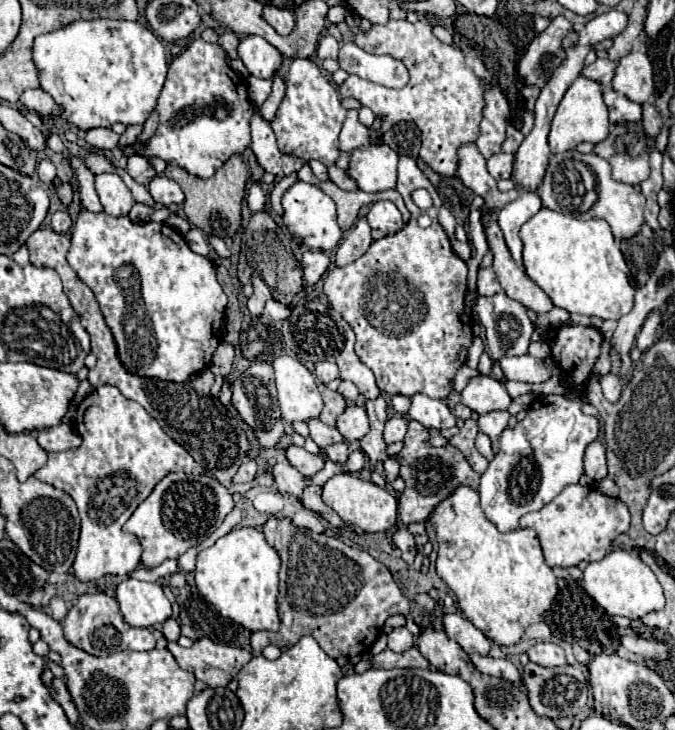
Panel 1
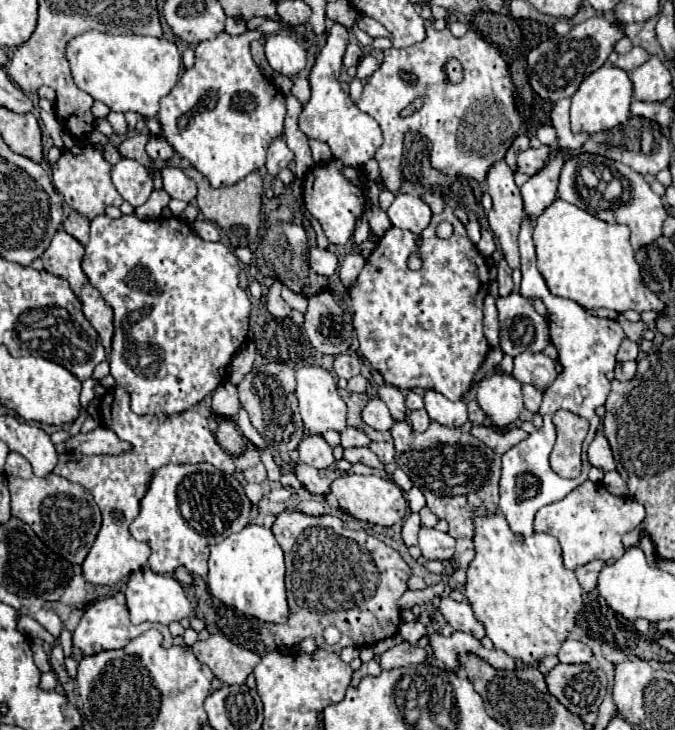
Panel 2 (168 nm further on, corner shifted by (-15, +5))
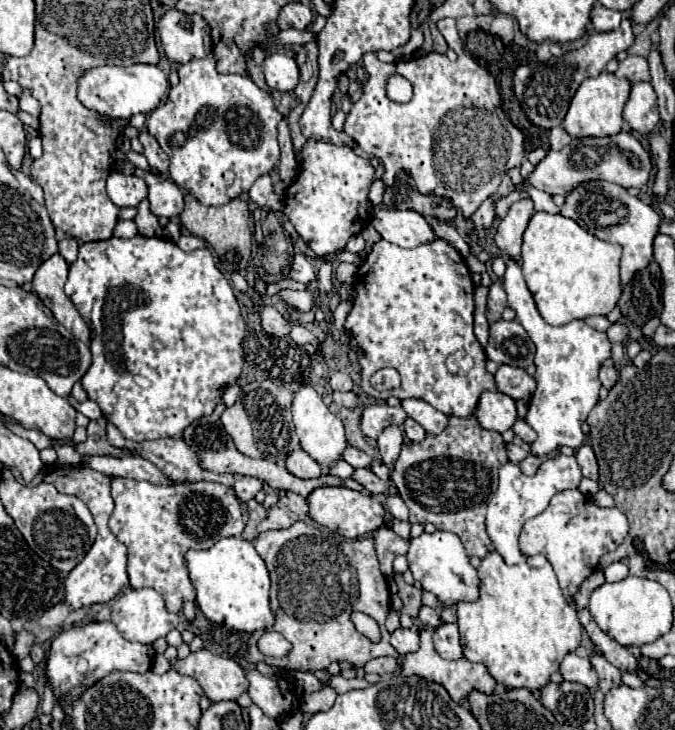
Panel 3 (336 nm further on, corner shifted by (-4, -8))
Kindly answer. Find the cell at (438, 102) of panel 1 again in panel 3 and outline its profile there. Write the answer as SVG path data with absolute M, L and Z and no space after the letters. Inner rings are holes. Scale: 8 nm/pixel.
M367 52L363 56L363 66L369 72L369 80L365 84L363 96L353 104L351 112L347 114L343 130L357 142L357 146L363 152L369 152L375 158L379 158L379 162L385 168L381 178L385 188L393 182L399 170L407 170L415 178L415 184L421 194L447 196L453 200L459 212L465 218L469 218L479 208L479 204L497 190L503 174L513 166L521 166L521 162L525 160L525 150L523 150L525 138L521 130L517 130L507 120L503 130L501 96L495 78L469 52L459 56L455 62L451 62L445 54L429 52L419 58L399 60L397 64L395 62L383 64L381 60L375 58L375 54ZM395 70L397 74L405 76L413 86L413 100L407 104L395 104L385 94L385 80Z

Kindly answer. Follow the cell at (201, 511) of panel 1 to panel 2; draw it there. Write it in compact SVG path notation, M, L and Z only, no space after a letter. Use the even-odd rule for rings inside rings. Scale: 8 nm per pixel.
M208 463L198 465L168 465L156 471L152 475L152 483L148 483L148 491L144 493L144 499L140 499L140 513L130 523L130 533L138 541L146 541L152 549L152 555L148 557L148 565L154 573L174 573L176 567L186 567L192 575L206 577L208 573L208 547L214 543L224 541L228 535L238 533L242 527L250 523L250 509L252 503L244 493L244 487L234 475L222 473L216 467Z

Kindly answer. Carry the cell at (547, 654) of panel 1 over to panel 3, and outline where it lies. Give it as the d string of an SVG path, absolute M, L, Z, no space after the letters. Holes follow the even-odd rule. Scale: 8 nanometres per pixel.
M569 652L563 662L559 664L559 672L563 680L585 684L589 690L597 686L597 674L591 668L591 662L587 658L579 658L575 652Z

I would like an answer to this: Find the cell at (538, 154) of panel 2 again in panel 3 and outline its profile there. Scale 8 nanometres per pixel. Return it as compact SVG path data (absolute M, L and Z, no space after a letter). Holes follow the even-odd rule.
M619 132L609 138L573 138L569 146L565 146L559 152L549 150L547 156L535 166L535 170L527 176L527 182L533 188L545 190L547 194L569 194L577 184L585 180L607 180L613 184L619 184L623 188L641 188L649 182L651 176L651 158L649 152L641 146L641 142L629 134ZM593 156L601 156L599 160L593 160Z

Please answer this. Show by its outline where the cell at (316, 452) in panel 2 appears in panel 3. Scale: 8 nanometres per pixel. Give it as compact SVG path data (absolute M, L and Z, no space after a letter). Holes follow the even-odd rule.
M301 448L299 450L293 450L287 458L287 470L297 476L297 478L319 478L323 472L321 472L321 466L317 464L317 460L313 460L307 452L303 452Z

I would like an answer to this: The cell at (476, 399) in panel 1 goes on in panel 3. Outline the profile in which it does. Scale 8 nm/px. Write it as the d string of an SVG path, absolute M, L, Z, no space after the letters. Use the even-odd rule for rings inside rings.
M483 392L473 416L479 420L481 428L505 432L517 420L515 400L501 392Z

